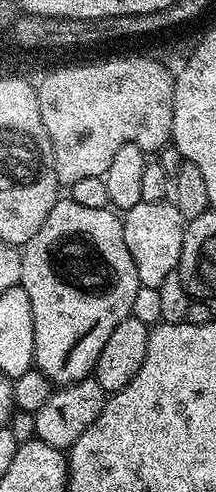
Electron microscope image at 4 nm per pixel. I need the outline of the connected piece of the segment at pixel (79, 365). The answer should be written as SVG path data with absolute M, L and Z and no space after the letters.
M60 200L45 216L45 224L37 228L37 236L21 247L19 263L19 281L29 292L29 304L33 304L34 369L56 387L88 377L95 369L97 356L101 356L101 348L105 348L105 340L109 340L121 320L131 317L133 299L141 292L133 256L125 248L120 215L111 208L85 208L70 200Z

